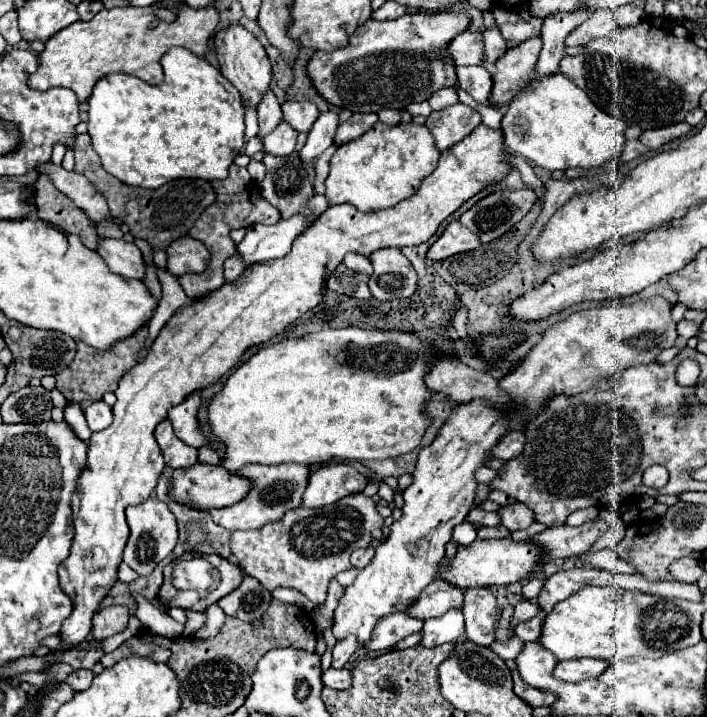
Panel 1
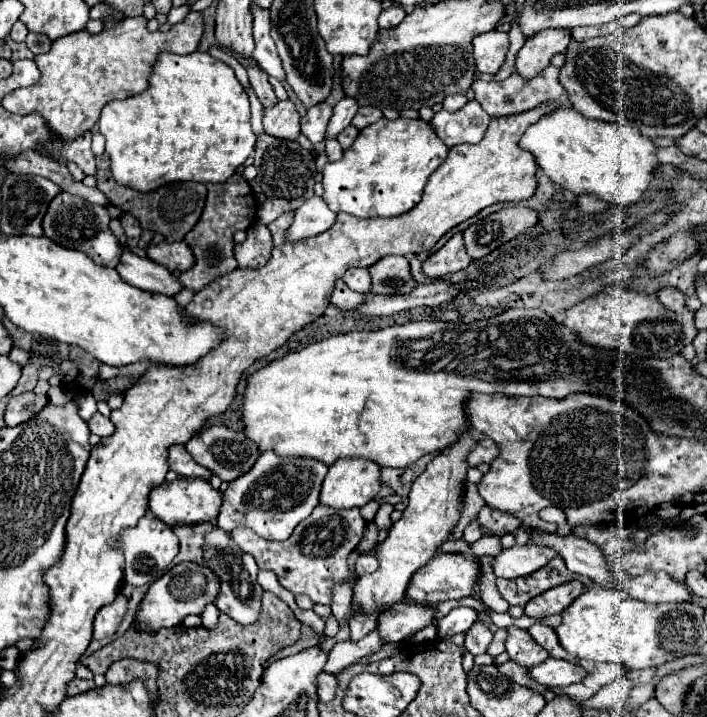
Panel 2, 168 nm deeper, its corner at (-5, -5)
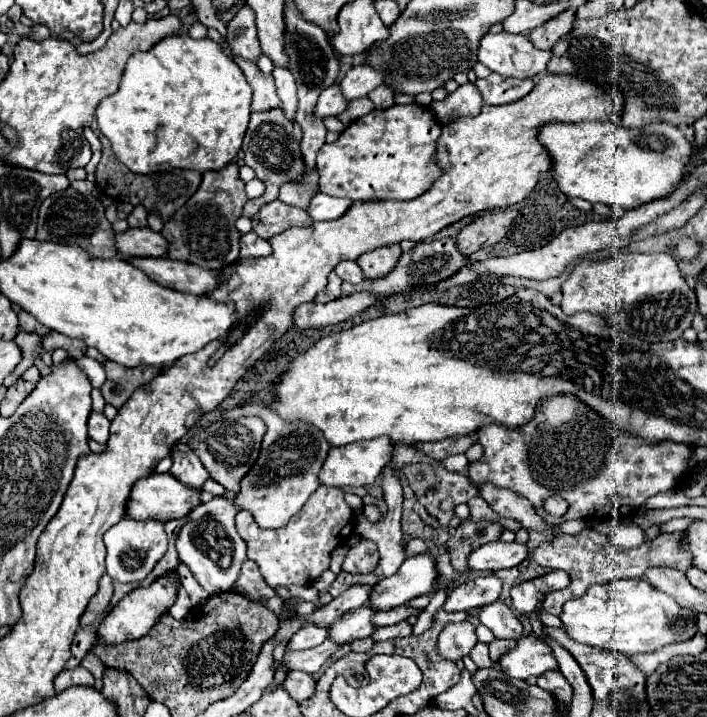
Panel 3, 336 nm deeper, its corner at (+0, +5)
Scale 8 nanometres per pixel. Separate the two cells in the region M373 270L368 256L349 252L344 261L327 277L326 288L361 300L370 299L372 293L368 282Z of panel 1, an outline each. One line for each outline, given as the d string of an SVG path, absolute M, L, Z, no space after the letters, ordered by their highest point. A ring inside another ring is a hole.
M349 252L342 261L349 270L356 271L358 274L371 276L373 274L373 266L368 256L360 253Z
M342 262L327 277L326 288L338 294L366 300L372 298L371 290L368 287L369 278L368 275L349 270Z

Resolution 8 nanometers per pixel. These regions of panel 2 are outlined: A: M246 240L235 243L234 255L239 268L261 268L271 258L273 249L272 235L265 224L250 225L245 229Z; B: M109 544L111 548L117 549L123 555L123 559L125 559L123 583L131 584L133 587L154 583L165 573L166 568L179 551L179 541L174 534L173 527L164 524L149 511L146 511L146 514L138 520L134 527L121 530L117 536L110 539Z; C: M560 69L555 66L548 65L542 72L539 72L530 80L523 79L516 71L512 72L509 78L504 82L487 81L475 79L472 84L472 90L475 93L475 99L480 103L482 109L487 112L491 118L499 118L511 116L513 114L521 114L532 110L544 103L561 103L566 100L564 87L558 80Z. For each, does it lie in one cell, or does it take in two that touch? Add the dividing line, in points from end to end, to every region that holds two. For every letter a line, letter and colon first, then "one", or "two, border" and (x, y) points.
A: one
B: one
C: one

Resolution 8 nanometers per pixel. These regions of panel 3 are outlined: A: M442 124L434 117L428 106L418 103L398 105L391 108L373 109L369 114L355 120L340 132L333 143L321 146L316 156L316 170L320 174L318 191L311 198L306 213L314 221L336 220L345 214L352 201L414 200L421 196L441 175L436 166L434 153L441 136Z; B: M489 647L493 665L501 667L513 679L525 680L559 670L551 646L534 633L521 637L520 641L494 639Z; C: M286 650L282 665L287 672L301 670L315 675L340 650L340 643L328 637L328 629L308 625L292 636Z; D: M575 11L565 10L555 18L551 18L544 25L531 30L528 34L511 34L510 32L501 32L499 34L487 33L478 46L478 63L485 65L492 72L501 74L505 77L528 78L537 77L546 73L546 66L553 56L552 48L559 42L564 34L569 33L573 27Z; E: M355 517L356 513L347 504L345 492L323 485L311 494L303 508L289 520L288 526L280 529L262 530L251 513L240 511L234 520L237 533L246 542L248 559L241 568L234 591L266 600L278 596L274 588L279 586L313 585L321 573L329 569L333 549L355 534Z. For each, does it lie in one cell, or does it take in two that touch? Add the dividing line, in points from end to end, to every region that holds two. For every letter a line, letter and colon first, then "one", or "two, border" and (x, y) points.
A: two, border (318, 191), (337, 197), (345, 197), (351, 201)
B: two, border (517, 641), (512, 650), (508, 651), (498, 661), (497, 665)
C: two, border (328, 637), (304, 650), (287, 651)
D: two, border (526, 35), (539, 49), (551, 50)
E: two, border (248, 559), (252, 559), (257, 564), (262, 577), (273, 588)

